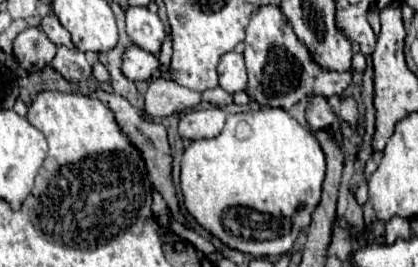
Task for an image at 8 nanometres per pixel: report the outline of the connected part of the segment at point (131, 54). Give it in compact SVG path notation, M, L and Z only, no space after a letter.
M131 43L121 59L121 71L131 81L151 81L153 73L159 69L159 57Z

